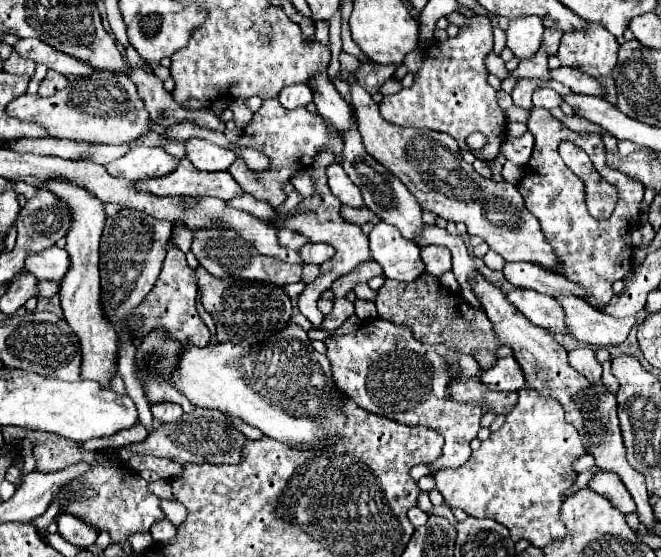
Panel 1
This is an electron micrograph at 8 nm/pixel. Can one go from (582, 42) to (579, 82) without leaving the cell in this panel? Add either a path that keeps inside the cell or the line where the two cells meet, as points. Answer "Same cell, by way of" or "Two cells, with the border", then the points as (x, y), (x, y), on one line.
Two cells, with the border (562, 66), (577, 68), (585, 73), (585, 75), (596, 79), (604, 87), (604, 97)

